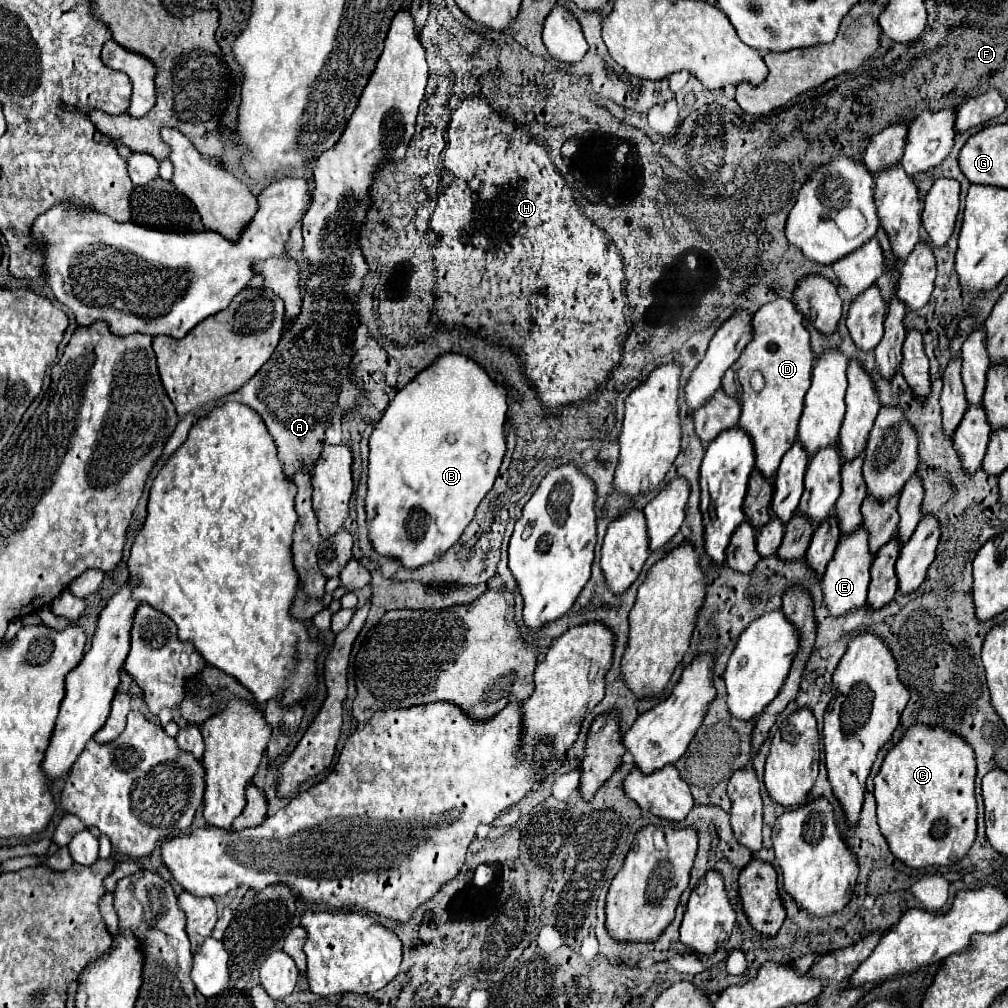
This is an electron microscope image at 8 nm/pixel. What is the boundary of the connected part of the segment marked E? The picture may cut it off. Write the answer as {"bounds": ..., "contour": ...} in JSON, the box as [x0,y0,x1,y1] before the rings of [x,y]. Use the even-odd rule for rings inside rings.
{"bounds":[822,524,874,616],"contour":[[[860,524],[858,530],[850,534],[840,536],[840,544],[834,550],[836,554],[830,560],[830,566],[826,566],[822,588],[824,588],[824,602],[832,616],[842,616],[852,608],[860,608],[866,602],[866,592],[870,584],[870,566],[874,556],[870,554],[868,546],[868,530]]]}

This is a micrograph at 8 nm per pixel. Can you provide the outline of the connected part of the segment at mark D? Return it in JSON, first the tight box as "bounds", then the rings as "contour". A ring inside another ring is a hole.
{"bounds":[722,298,812,478],"contour":[[[776,298],[764,304],[752,320],[754,340],[746,346],[740,358],[726,370],[722,388],[728,394],[738,396],[742,414],[738,426],[742,426],[754,440],[756,468],[766,476],[774,478],[782,456],[798,438],[798,420],[804,408],[804,396],[810,388],[812,360],[810,332],[804,326],[804,316],[786,298]],[[754,372],[762,372],[766,386],[762,392],[754,392],[750,378]]]}

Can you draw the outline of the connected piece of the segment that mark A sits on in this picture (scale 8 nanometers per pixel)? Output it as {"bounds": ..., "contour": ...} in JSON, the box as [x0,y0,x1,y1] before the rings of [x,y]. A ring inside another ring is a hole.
{"bounds":[162,8,428,478],"contour":[[[402,8],[394,16],[394,22],[390,22],[390,30],[386,34],[382,56],[376,62],[374,74],[370,76],[366,90],[362,90],[362,98],[358,100],[358,106],[356,106],[354,114],[350,116],[346,130],[342,132],[342,138],[336,142],[334,148],[322,152],[316,158],[316,164],[312,170],[314,172],[314,194],[312,194],[312,204],[310,204],[308,212],[304,214],[304,222],[302,222],[304,250],[312,264],[312,276],[306,282],[300,316],[282,334],[272,358],[256,372],[256,376],[250,382],[246,382],[240,390],[220,398],[218,402],[214,402],[198,412],[186,414],[178,422],[172,438],[168,440],[168,444],[164,448],[162,460],[170,458],[170,454],[182,442],[186,442],[188,430],[190,430],[190,426],[194,426],[198,422],[198,418],[202,418],[216,406],[224,406],[226,402],[240,402],[240,404],[250,406],[264,420],[270,436],[274,438],[274,442],[278,446],[278,456],[284,462],[286,476],[290,478],[300,468],[304,468],[310,474],[312,464],[316,462],[316,458],[322,452],[324,432],[330,426],[332,416],[336,412],[346,414],[356,408],[356,398],[362,394],[362,390],[356,388],[356,384],[350,378],[350,358],[352,358],[350,346],[354,342],[354,330],[358,326],[358,318],[354,312],[354,302],[356,302],[354,296],[360,292],[362,278],[368,274],[368,266],[366,266],[362,250],[358,246],[358,230],[360,230],[360,224],[364,222],[366,210],[370,206],[368,190],[374,180],[376,168],[384,160],[394,160],[394,158],[402,160],[406,154],[406,148],[410,144],[410,138],[416,132],[416,128],[414,128],[416,114],[418,114],[418,106],[424,98],[426,78],[428,78],[428,62],[424,56],[424,46],[418,40],[418,32],[416,32],[410,12],[406,8]]]}

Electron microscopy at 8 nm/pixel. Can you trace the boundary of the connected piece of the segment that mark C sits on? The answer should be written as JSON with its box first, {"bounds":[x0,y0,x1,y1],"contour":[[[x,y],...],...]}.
{"bounds":[874,726,976,868],"contour":[[[910,726],[906,734],[886,752],[880,772],[874,778],[874,796],[878,802],[878,824],[888,840],[890,852],[910,868],[948,866],[960,860],[976,838],[976,758],[974,750],[958,734],[950,734],[940,726]]]}

